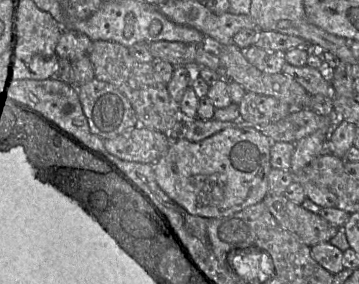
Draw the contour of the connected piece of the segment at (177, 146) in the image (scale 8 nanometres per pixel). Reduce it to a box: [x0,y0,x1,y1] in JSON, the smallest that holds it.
[154,128,272,218]

